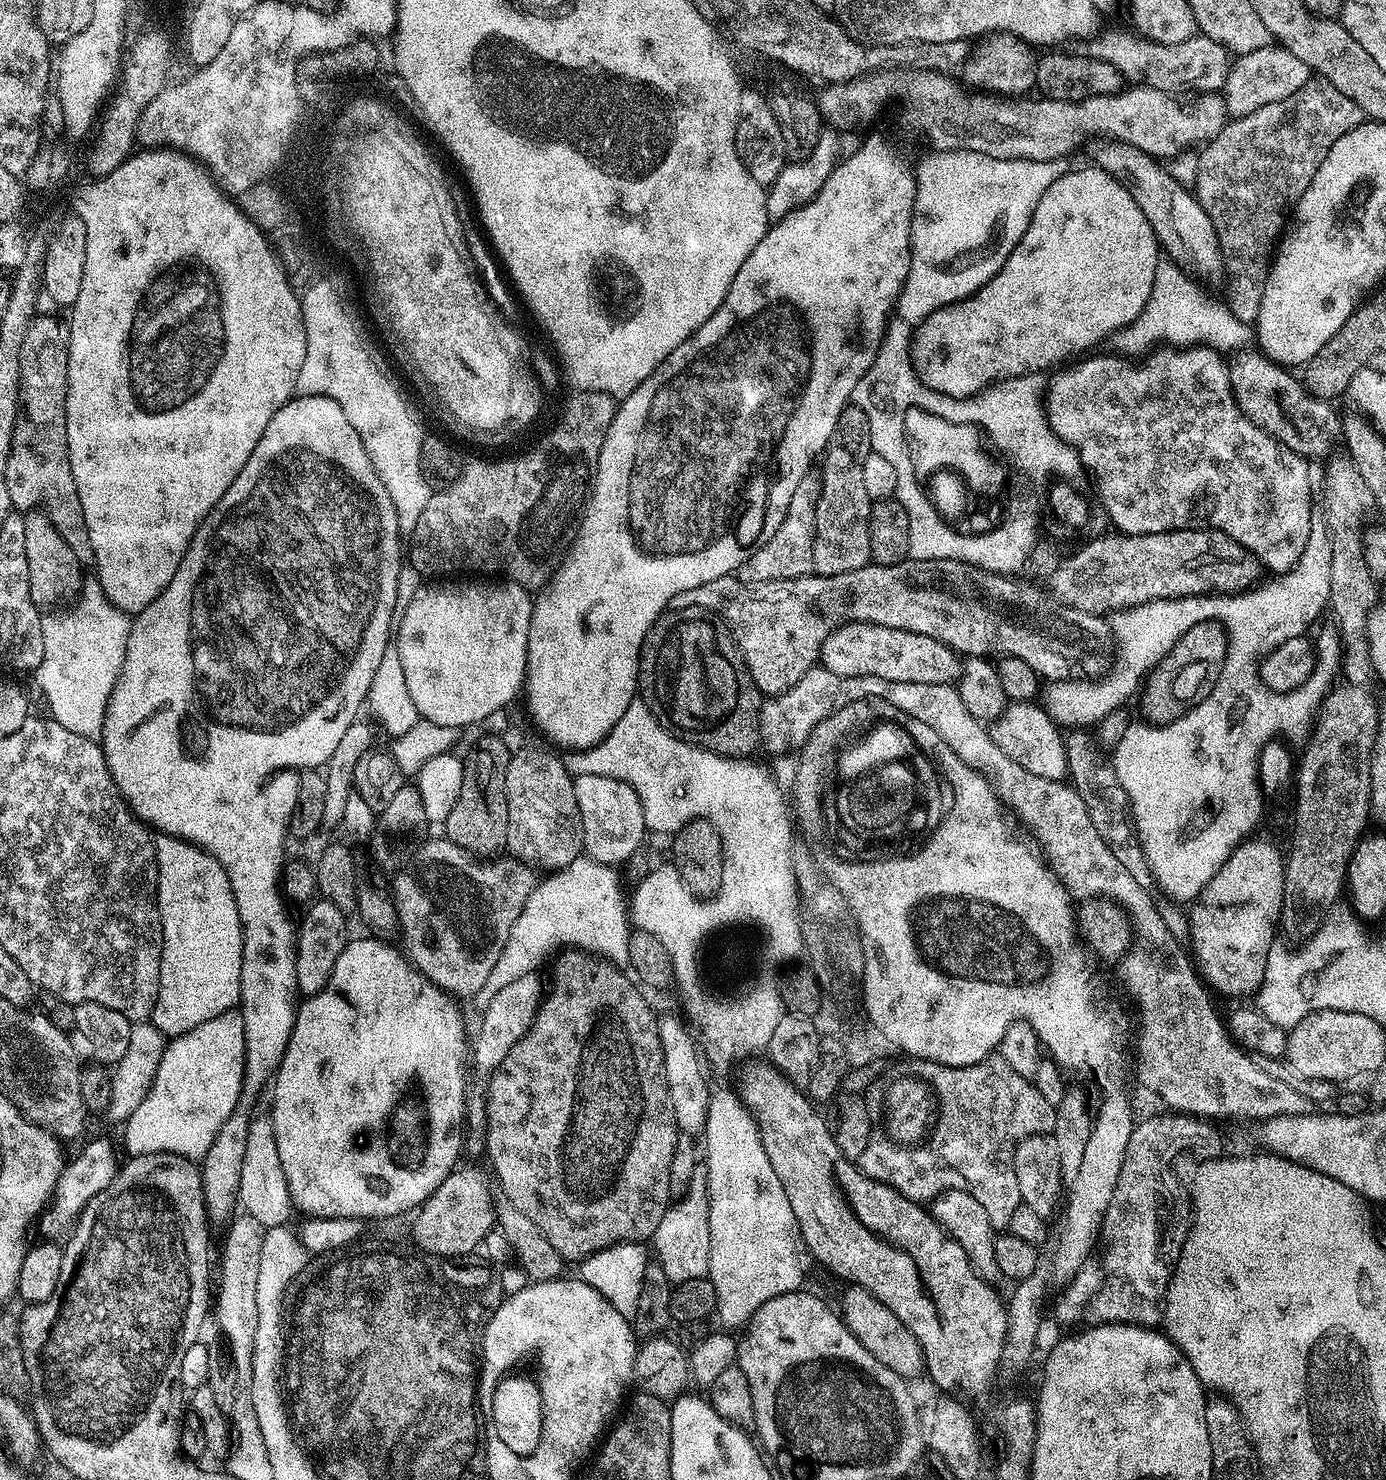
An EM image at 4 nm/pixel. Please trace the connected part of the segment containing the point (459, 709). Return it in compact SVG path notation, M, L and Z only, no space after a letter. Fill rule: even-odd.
M444 578L439 582L425 583L410 598L406 610L399 613L398 623L394 628L394 643L398 650L398 658L402 662L402 674L406 674L406 690L410 690L410 698L414 702L417 713L423 719L446 726L463 730L467 724L480 726L488 714L494 710L504 710L509 707L516 695L521 695L524 687L524 678L528 675L528 639L530 638L530 618L532 617L533 593L521 584L503 582L504 584L491 584L491 579L476 578L480 580L460 580L464 578Z

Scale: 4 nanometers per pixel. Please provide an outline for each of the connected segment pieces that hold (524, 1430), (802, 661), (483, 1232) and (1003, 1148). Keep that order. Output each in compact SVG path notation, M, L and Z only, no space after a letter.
M533 1359L531 1363L528 1360L520 1360L516 1364L508 1364L500 1376L496 1376L496 1384L492 1384L492 1404L487 1404L483 1411L486 1413L486 1424L496 1424L496 1436L504 1436L508 1432L508 1448L516 1452L516 1456L532 1456L544 1440L544 1416L548 1416L548 1400L544 1400L544 1364L538 1363Z
M906 559L897 564L873 564L869 562L865 568L850 570L846 574L834 574L833 576L803 576L802 578L790 578L789 580L771 580L761 584L747 584L740 580L739 575L733 574L723 576L714 582L706 582L694 590L682 590L682 594L674 594L671 602L673 609L678 608L705 608L715 612L721 620L727 622L734 629L736 643L740 646L740 652L744 655L746 666L758 686L758 690L765 697L776 696L780 692L785 692L802 678L802 674L809 672L811 668L817 667L820 651L826 642L826 638L835 628L841 624L849 622L866 622L867 624L877 624L878 626L890 626L894 630L910 630L914 634L926 634L926 638L938 638L938 642L951 648L953 652L961 657L982 656L985 658L999 658L1002 656L1013 656L1022 658L1029 666L1034 666L1034 670L1045 681L1073 680L1083 678L1100 678L1105 675L1113 662L1114 639L1111 623L1104 616L1096 616L1093 612L1083 612L1068 608L1060 601L1052 599L1045 591L1039 592L1038 589L1028 585L1019 584L1016 580L1011 580L1010 575L1001 574L999 571L988 571L980 569L976 565L968 565L966 562L957 560L914 560Z
M457 1166L452 1173L430 1194L425 1204L420 1205L420 1222L417 1225L417 1239L431 1249L429 1256L464 1258L467 1252L481 1247L487 1234L494 1228L496 1210L494 1195L488 1189L488 1176L480 1168Z
M868 1042L868 1104L874 1106L874 1094L882 1092L886 1086L884 1084L894 1084L898 1086L900 1090L900 1096L892 1102L888 1102L888 1116L875 1116L875 1132L872 1132L871 1145L868 1147L867 1152L864 1153L864 1160L859 1164L859 1169L865 1172L872 1180L882 1182L886 1186L890 1186L894 1190L898 1190L900 1196L905 1196L911 1200L917 1202L932 1202L935 1201L937 1196L948 1192L949 1190L962 1190L963 1192L969 1192L974 1198L978 1198L978 1202L982 1202L982 1206L986 1210L986 1214L990 1218L992 1227L997 1230L1007 1229L1010 1217L1014 1214L1014 1210L1018 1210L1018 1206L1021 1204L1020 1191L1018 1190L1018 1174L1014 1174L1014 1150L1020 1144L1021 1140L1024 1140L1027 1136L1048 1134L1053 1131L1055 1126L1055 1114L1056 1105L1046 1102L1046 1098L1042 1098L1042 1094L1037 1090L1036 1085L1032 1083L1029 1077L1018 1074L1018 1070L1014 1070L1014 1066L1010 1066L1010 1062L1006 1062L1006 1058L1002 1058L999 1054L993 1054L987 1056L984 1060L979 1060L976 1064L967 1064L961 1068L955 1068L944 1062L934 1061L936 1063L936 1074L892 1074L892 1078L886 1078L888 1072L896 1072L896 1068L900 1068L900 1062L898 1064L892 1064L892 1066L886 1066L880 1062L874 1062L874 1060L880 1060L878 1058L880 1054L880 1042Z

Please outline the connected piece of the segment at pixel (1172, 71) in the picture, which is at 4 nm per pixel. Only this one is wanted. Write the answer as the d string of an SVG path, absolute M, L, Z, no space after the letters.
M1101 31L1086 44L1087 55L1102 62L1110 62L1114 70L1124 75L1125 81L1136 86L1157 88L1163 92L1216 92L1224 87L1230 67L1230 53L1209 36L1193 34L1186 42L1156 44L1140 34L1130 32Z

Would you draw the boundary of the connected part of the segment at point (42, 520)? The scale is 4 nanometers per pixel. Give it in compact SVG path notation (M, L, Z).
M32 510L24 516L26 526L26 566L30 566L30 598L41 610L63 605L80 591L82 565L62 538L54 522L44 510Z

